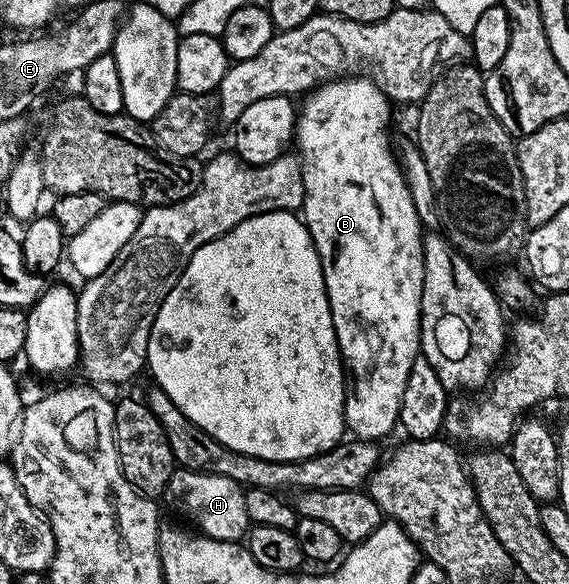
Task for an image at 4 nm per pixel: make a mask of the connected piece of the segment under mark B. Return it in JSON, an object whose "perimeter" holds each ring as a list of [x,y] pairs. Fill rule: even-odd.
{"perimeter":[[[362,77],[321,83],[303,106],[301,103],[296,118],[296,153],[302,159],[304,180],[300,214],[322,262],[322,279],[346,375],[346,430],[358,440],[379,440],[399,425],[404,384],[408,384],[408,372],[412,372],[412,364],[420,354],[424,227],[416,216],[416,204],[412,204],[399,155],[395,147],[390,147],[386,135],[392,103],[377,82]]]}

